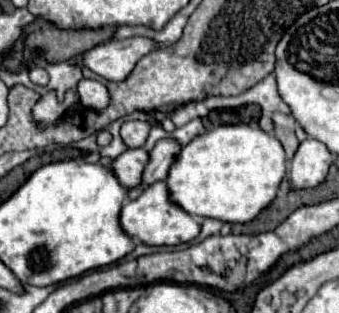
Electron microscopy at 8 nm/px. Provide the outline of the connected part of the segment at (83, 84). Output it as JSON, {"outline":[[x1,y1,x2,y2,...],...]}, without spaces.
{"outline":[[81,79,77,83,77,93,81,97,81,105,89,109,103,109,109,105,109,91,103,83,91,81,91,79]]}

